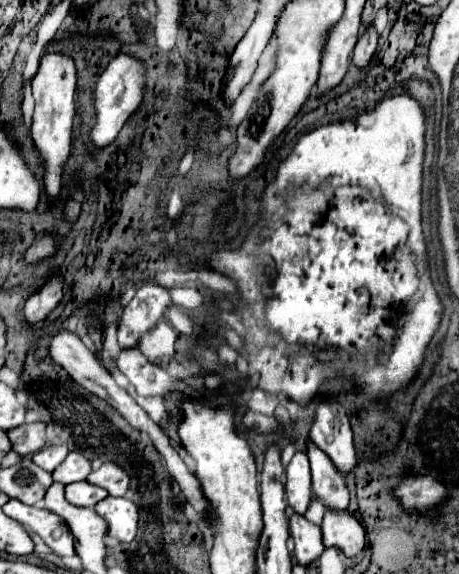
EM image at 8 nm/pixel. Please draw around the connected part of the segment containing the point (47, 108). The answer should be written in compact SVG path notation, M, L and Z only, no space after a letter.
M50 44L50 50L40 58L38 72L32 80L32 94L36 100L32 116L32 138L44 160L46 176L44 184L54 198L62 188L62 166L70 154L72 120L74 120L74 94L76 94L76 66L70 54L60 50L58 44Z

